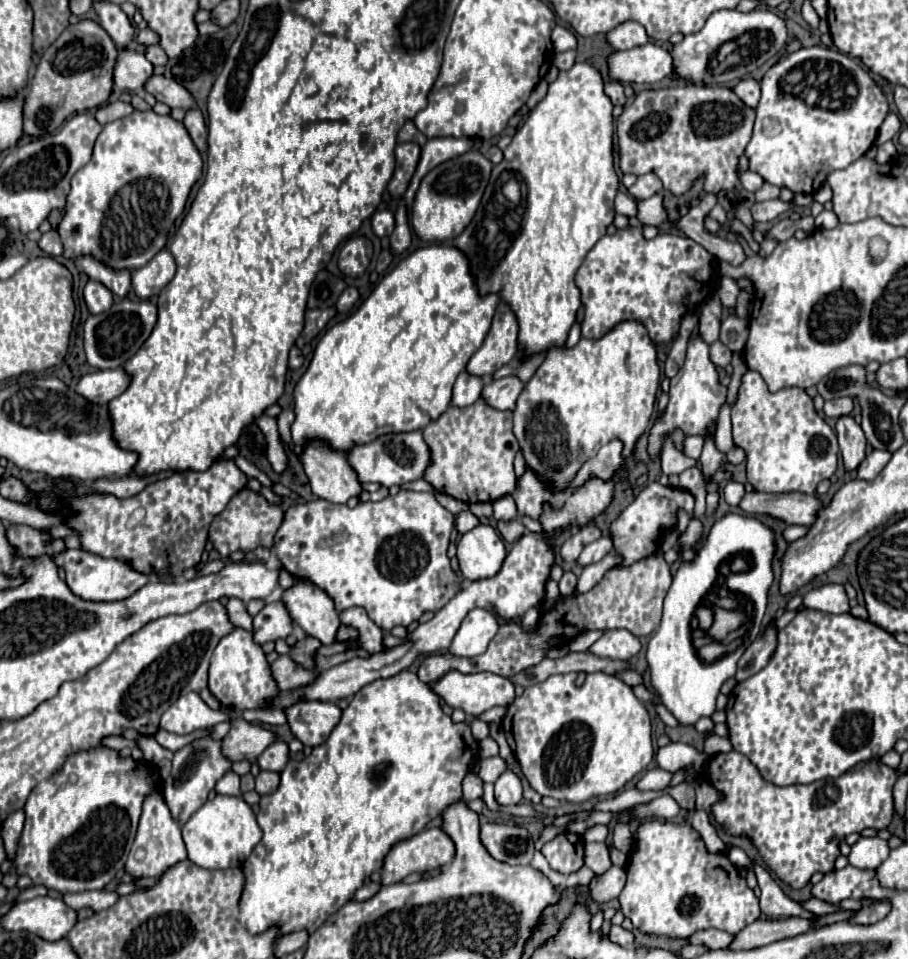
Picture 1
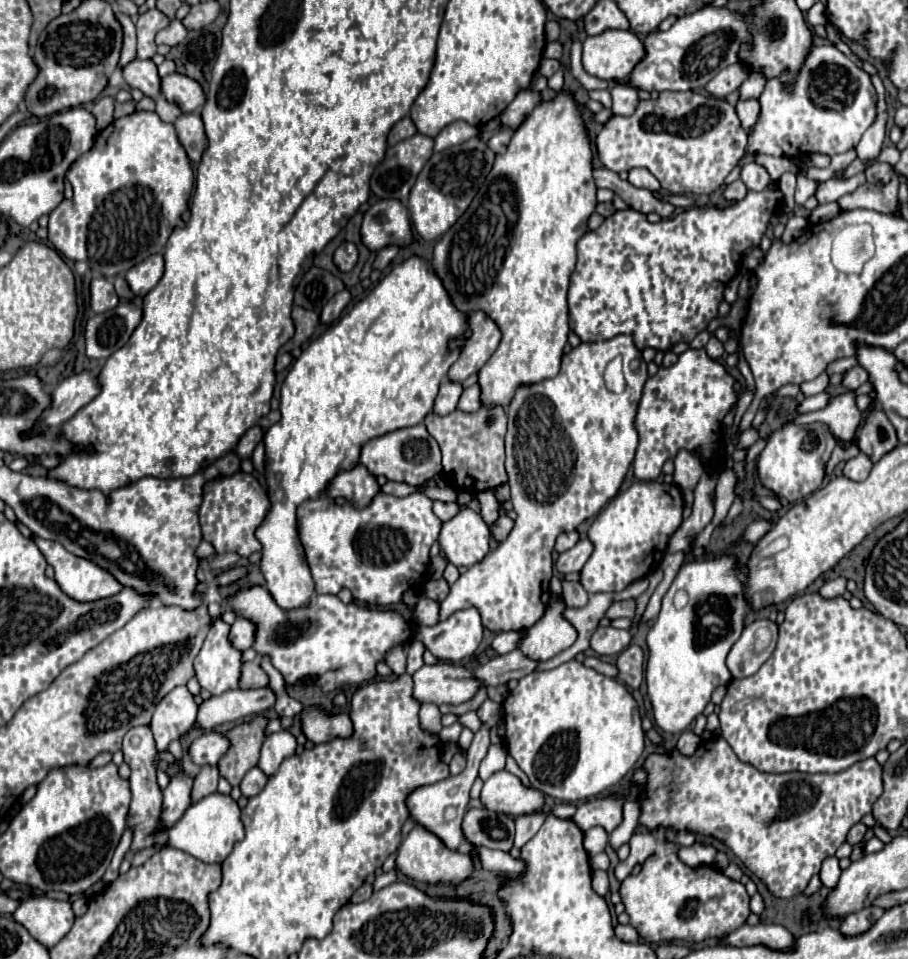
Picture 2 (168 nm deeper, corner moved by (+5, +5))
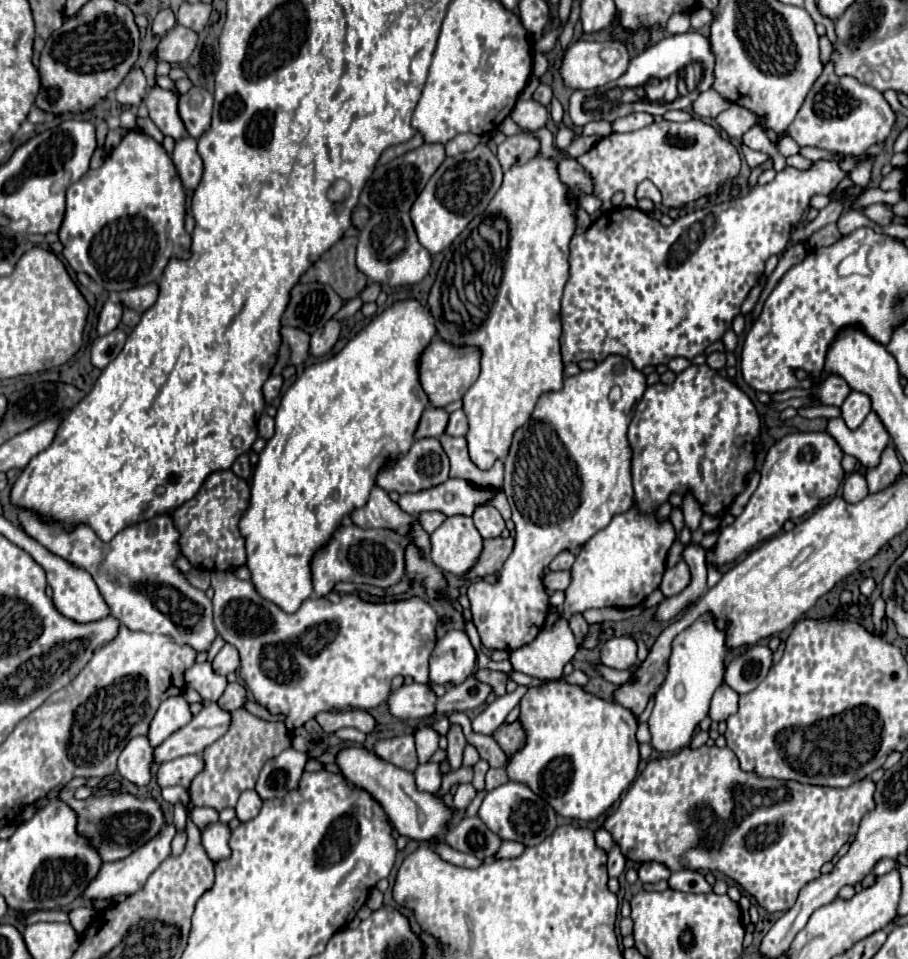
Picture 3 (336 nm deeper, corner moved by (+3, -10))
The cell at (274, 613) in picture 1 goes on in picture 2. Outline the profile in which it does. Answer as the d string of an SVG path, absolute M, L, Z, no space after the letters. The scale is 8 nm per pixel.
M238 617L230 629L230 641L234 641L234 647L246 651L248 647L254 645L254 639L256 639L256 623L246 617Z

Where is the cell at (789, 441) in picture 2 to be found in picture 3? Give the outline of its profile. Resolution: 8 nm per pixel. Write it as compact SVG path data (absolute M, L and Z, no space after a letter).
M798 432L778 440L766 452L766 460L760 470L760 484L750 496L744 512L732 526L722 528L716 544L706 550L706 562L716 568L734 562L740 554L780 532L786 520L802 518L804 514L814 512L822 500L832 498L844 480L844 470L840 466L842 456L844 452L836 440L826 432Z

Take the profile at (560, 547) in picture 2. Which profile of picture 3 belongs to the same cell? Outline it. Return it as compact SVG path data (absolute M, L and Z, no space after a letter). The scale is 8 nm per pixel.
M560 552L552 562L550 562L550 570L570 570L574 564L574 556L570 552Z

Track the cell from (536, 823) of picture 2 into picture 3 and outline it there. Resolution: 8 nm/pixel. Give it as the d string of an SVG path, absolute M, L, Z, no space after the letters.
M504 842L500 846L500 852L496 852L494 858L516 858L524 852L524 846L520 842Z

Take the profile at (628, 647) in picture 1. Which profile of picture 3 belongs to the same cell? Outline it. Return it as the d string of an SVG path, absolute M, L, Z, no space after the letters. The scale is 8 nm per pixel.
M610 638L600 648L600 660L602 664L616 668L616 670L628 670L638 662L636 658L636 642L634 638Z

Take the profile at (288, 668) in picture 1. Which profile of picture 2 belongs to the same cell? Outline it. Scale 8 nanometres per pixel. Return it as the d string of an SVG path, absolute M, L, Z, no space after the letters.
M246 661L242 667L242 681L240 689L254 689L254 687L266 687L270 683L268 673L260 667L258 661Z

